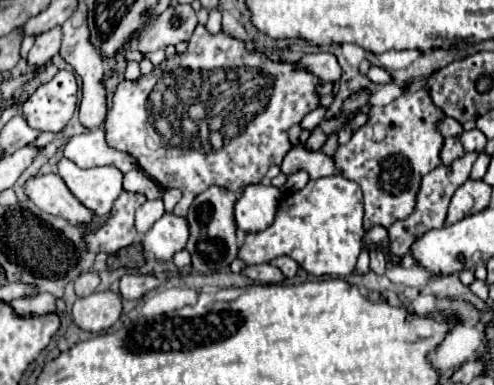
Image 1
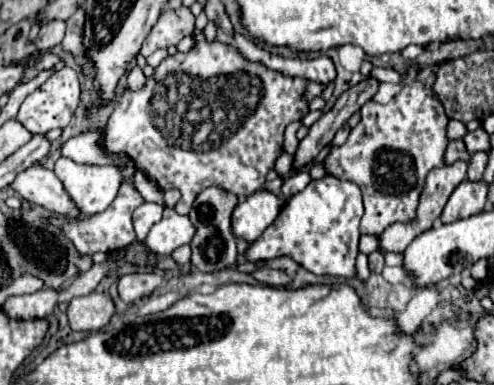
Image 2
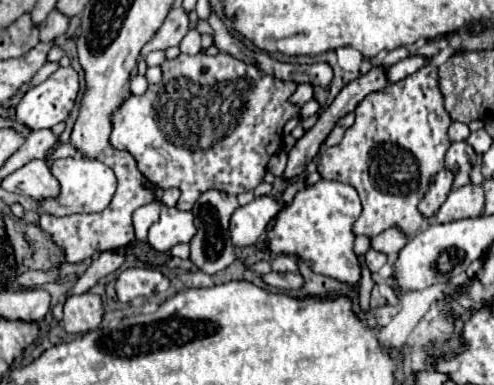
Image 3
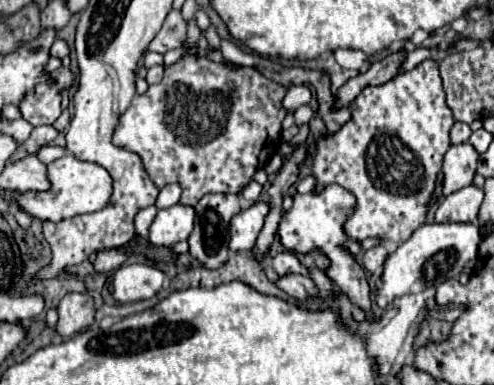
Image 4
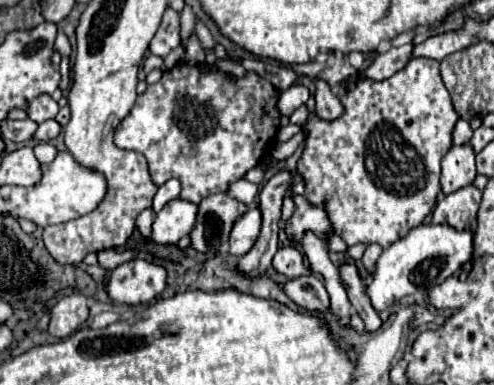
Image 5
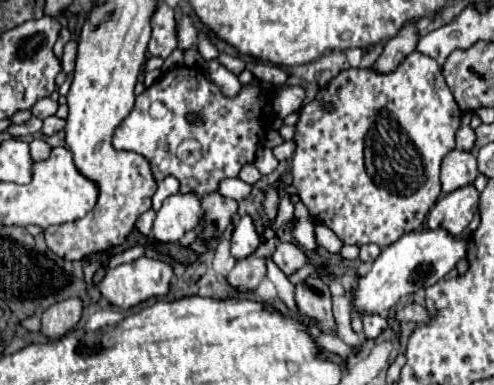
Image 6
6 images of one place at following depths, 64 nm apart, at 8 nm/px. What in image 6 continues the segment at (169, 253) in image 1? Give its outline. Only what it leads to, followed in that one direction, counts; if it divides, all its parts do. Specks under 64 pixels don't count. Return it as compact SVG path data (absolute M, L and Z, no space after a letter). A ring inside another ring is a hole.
M192 192L168 196L168 200L164 200L162 208L156 212L154 238L160 242L178 242L198 224L200 214L200 198L192 196Z

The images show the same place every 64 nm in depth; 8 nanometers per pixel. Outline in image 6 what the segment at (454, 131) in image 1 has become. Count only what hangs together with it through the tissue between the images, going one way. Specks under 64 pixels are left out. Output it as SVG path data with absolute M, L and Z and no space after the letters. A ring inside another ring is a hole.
M466 112L464 114L464 118L462 118L462 126L460 126L460 130L456 132L456 148L460 148L460 150L472 150L474 148L474 144L476 144L476 132L470 128L470 112Z

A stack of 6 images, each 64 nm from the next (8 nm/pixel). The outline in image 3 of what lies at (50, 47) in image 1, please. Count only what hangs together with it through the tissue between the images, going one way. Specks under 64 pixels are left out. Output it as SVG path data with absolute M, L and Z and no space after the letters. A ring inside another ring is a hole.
M56 8L46 16L46 20L38 26L40 28L40 40L42 42L50 42L58 36L62 36L68 30L68 16L64 16L62 12L56 12Z

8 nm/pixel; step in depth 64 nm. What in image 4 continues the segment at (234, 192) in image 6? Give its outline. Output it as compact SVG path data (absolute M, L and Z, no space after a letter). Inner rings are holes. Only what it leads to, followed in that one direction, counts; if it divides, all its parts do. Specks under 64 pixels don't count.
M252 182L252 184L246 184L246 186L240 190L240 196L246 198L246 200L250 200L250 202L256 202L258 196L260 196L260 192L262 192L262 186L260 186L258 182Z

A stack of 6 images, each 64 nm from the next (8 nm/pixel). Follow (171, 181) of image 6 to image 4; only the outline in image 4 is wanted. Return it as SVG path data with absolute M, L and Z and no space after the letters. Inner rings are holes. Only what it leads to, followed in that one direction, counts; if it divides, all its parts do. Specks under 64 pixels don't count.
M166 184L166 186L160 190L158 198L156 198L156 208L168 208L168 206L178 204L180 192L182 192L182 188L180 188L178 184Z

